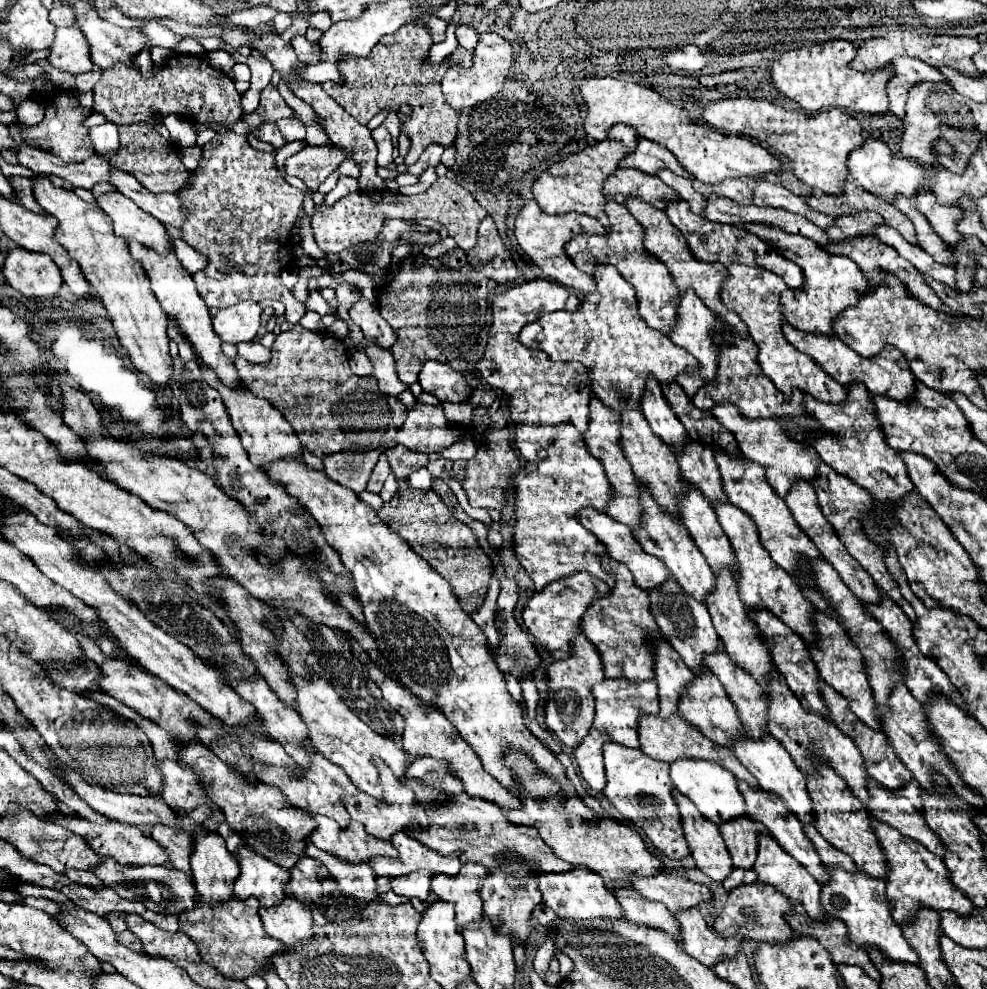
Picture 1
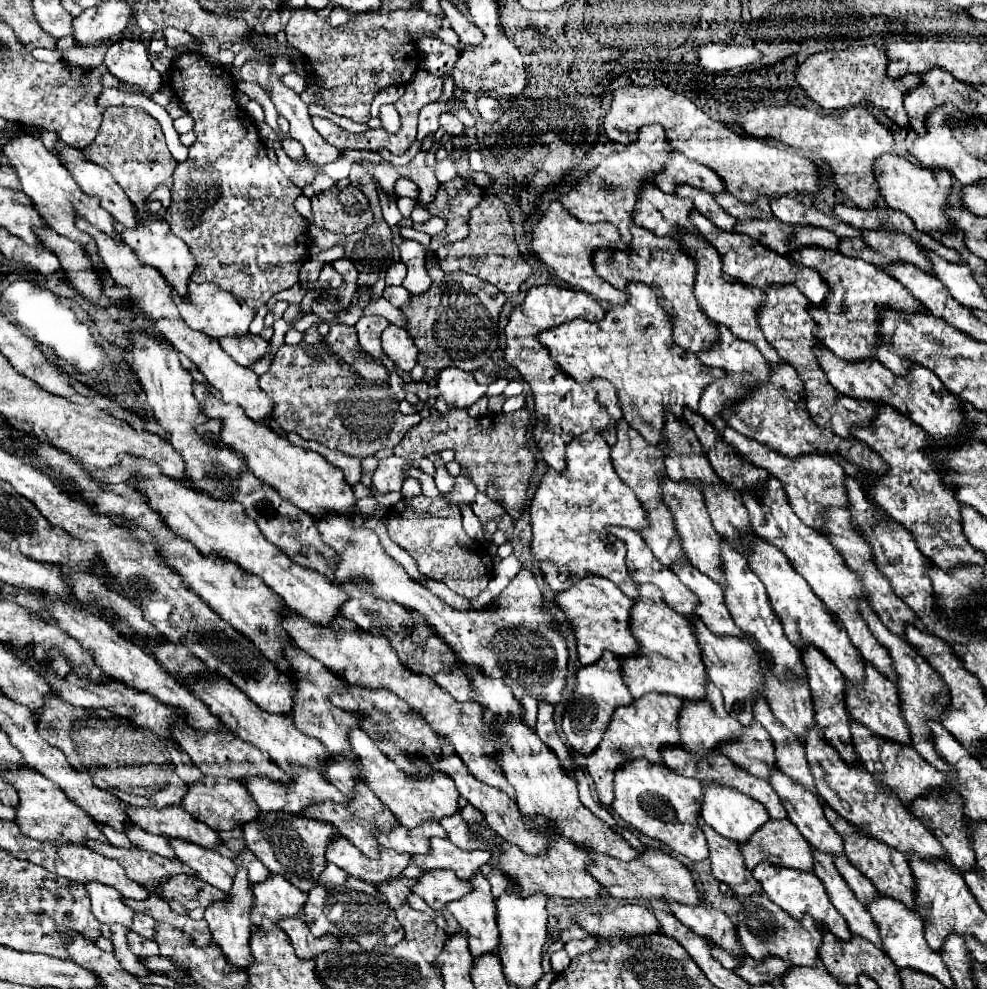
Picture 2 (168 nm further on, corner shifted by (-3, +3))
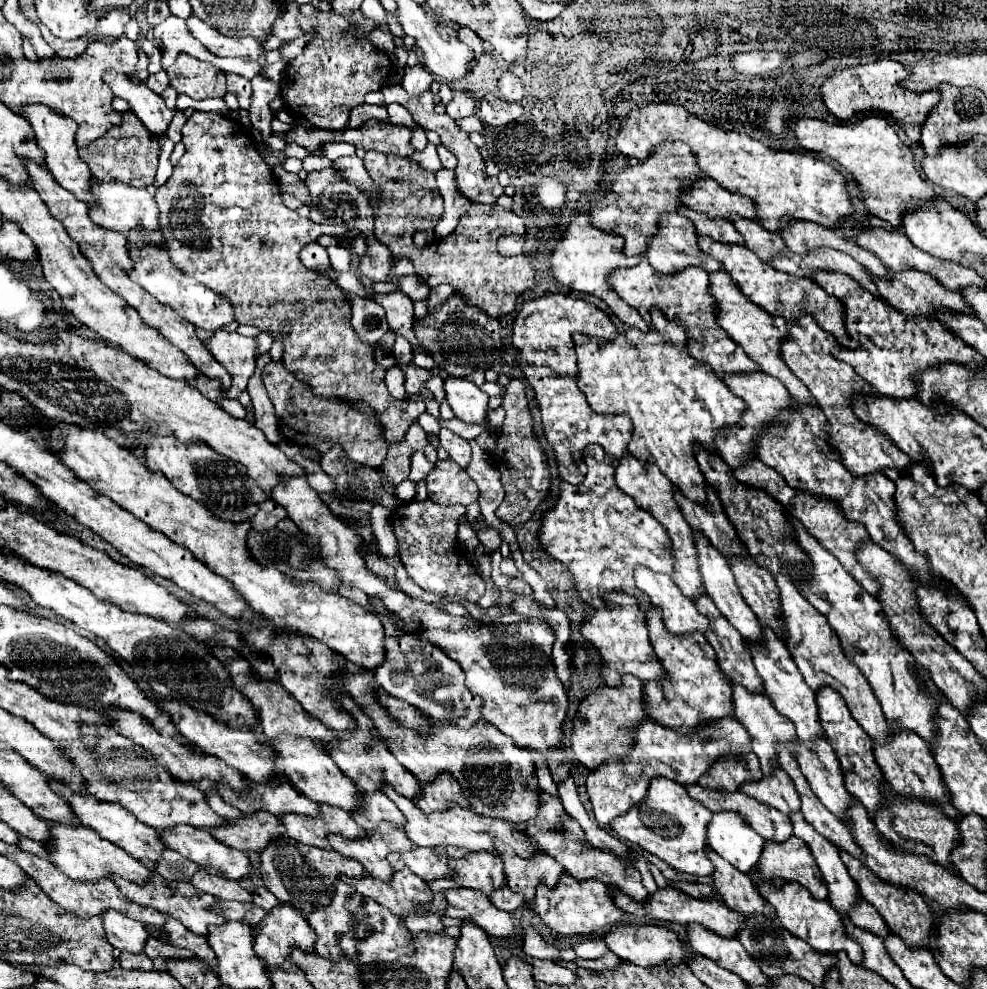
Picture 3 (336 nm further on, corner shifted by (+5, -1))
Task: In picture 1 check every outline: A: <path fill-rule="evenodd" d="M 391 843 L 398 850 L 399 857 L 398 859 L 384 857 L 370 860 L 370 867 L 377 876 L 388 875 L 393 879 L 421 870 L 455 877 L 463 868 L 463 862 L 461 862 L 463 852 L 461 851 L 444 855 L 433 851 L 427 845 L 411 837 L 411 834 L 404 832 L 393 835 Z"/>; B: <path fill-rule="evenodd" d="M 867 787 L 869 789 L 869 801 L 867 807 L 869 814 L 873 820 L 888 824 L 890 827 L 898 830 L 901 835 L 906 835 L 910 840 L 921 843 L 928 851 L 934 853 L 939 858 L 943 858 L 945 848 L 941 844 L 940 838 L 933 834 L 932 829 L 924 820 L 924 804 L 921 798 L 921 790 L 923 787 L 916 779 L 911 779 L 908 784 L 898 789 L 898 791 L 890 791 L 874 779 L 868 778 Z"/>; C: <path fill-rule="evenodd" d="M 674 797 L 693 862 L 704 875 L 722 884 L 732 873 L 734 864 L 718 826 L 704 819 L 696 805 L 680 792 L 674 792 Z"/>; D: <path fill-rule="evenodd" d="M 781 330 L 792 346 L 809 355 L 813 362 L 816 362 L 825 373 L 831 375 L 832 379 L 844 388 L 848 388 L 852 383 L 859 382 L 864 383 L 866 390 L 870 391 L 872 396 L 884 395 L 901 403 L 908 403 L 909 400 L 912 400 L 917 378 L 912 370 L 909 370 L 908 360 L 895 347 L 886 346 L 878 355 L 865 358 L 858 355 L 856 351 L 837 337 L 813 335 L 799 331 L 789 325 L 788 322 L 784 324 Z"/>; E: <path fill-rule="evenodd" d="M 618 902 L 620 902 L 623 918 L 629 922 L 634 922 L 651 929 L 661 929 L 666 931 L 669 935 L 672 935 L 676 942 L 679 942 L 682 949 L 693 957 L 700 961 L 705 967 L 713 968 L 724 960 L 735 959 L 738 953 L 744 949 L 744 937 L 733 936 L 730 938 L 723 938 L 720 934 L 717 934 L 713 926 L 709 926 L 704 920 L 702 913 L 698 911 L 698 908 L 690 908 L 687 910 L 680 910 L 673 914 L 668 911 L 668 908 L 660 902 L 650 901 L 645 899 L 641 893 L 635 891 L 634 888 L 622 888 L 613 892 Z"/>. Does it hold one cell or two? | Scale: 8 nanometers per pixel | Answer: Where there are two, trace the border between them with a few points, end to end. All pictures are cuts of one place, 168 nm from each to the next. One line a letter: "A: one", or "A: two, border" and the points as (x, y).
A: one
B: one
C: one
D: one
E: two, border (675, 914), (674, 916), (680, 928), (680, 942)

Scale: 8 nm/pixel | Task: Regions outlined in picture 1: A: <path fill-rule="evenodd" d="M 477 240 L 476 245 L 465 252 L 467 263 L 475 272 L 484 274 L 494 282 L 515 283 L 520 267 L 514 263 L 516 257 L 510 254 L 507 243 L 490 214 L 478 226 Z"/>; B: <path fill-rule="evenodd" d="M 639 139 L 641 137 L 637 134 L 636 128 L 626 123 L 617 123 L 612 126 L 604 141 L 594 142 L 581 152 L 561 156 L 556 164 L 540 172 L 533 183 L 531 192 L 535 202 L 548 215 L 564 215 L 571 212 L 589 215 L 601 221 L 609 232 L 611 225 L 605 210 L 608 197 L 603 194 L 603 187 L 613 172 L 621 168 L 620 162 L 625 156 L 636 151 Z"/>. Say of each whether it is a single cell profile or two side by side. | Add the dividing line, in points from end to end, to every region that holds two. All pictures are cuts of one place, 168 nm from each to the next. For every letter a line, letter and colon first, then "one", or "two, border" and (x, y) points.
A: one
B: one

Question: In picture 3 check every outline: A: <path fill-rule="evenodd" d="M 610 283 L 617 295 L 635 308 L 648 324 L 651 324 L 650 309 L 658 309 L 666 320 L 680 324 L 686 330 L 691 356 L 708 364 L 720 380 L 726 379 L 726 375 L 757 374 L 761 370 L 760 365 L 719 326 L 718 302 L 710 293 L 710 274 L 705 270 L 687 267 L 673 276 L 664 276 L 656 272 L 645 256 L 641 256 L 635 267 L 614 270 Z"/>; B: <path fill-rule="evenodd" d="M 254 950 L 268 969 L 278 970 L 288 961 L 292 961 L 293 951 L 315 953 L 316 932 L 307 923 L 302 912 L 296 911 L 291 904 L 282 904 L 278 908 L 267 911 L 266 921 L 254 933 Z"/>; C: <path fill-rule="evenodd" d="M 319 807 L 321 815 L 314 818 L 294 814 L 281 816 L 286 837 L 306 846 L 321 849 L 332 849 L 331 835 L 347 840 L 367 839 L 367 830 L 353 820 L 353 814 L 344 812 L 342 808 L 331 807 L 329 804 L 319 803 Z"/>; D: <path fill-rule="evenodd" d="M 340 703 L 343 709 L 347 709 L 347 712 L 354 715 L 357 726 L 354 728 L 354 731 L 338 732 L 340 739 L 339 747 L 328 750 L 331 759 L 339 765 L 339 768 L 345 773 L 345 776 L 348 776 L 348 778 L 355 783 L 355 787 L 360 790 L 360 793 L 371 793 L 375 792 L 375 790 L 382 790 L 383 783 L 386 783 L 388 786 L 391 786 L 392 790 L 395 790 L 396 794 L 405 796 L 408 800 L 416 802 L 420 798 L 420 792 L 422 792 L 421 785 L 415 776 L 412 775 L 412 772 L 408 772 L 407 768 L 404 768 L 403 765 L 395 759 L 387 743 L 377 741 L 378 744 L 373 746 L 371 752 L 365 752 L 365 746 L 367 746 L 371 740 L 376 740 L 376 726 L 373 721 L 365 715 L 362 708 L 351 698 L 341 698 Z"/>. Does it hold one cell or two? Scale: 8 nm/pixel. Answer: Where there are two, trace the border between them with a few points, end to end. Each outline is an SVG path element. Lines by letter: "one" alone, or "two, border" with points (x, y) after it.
A: one
B: one
C: one
D: one

